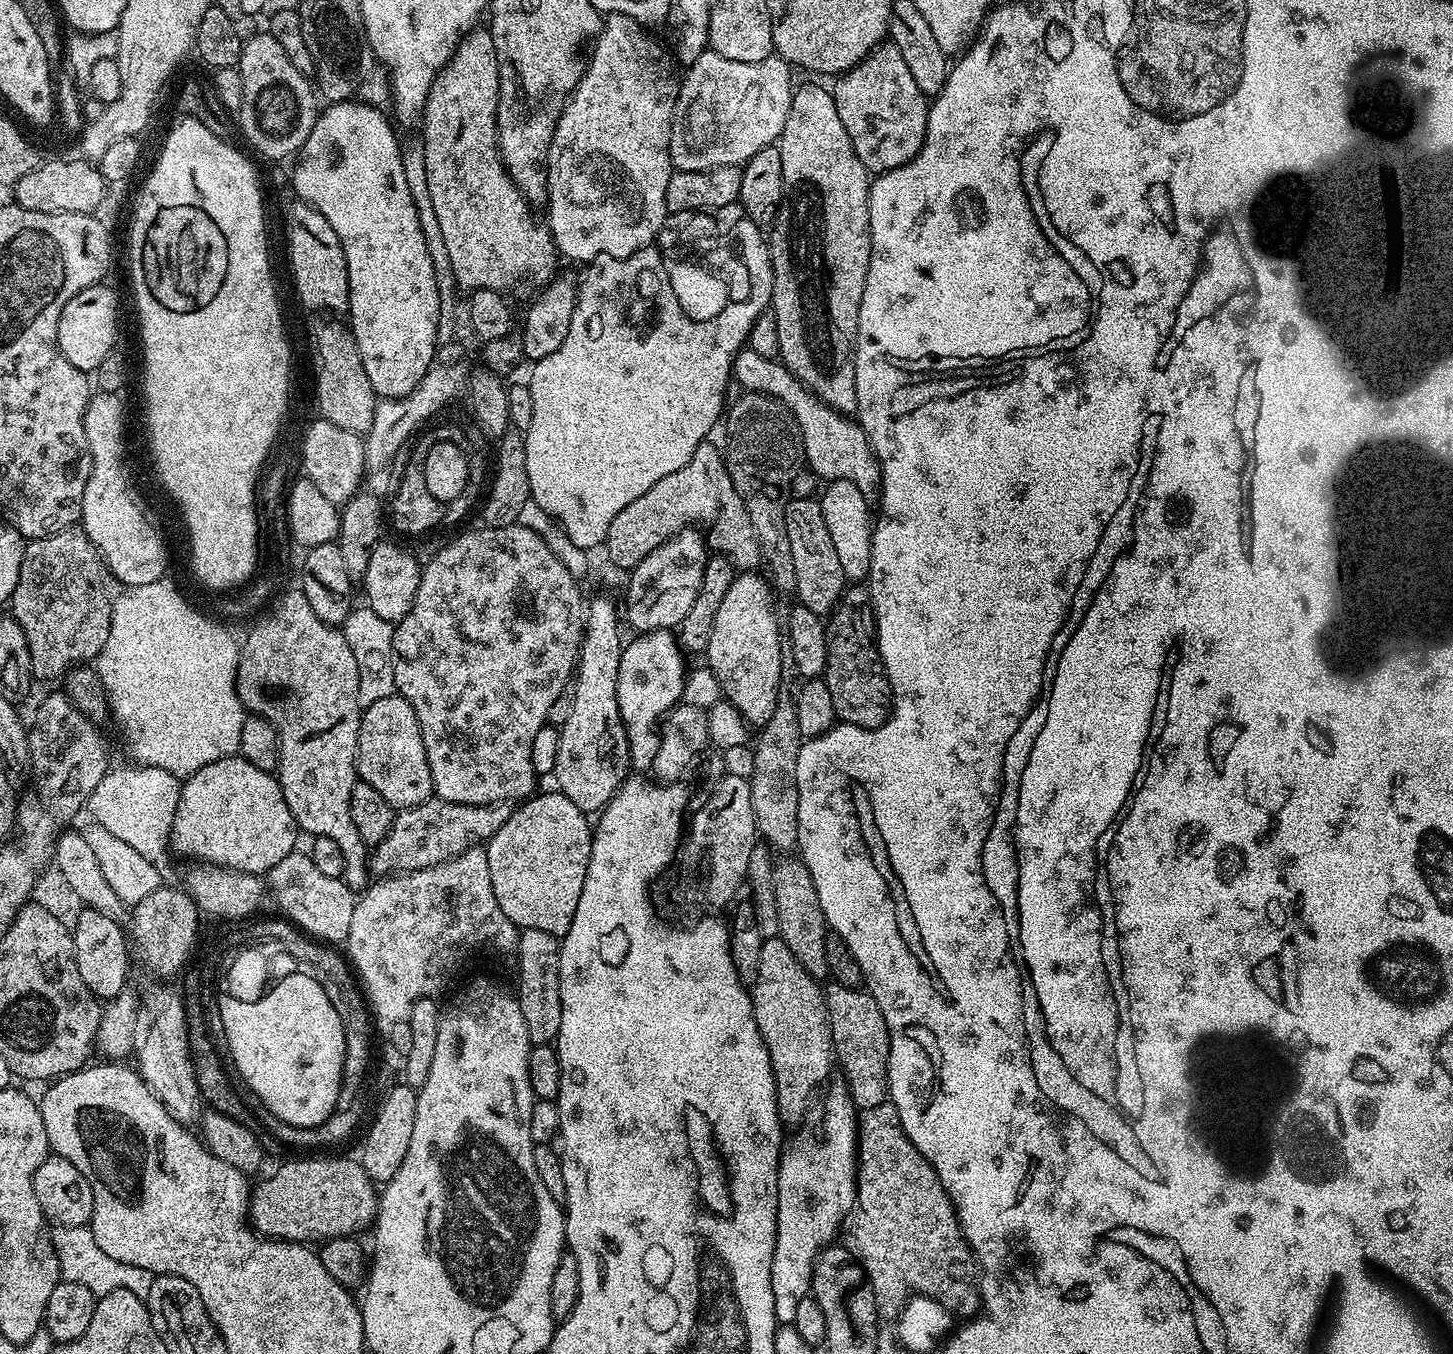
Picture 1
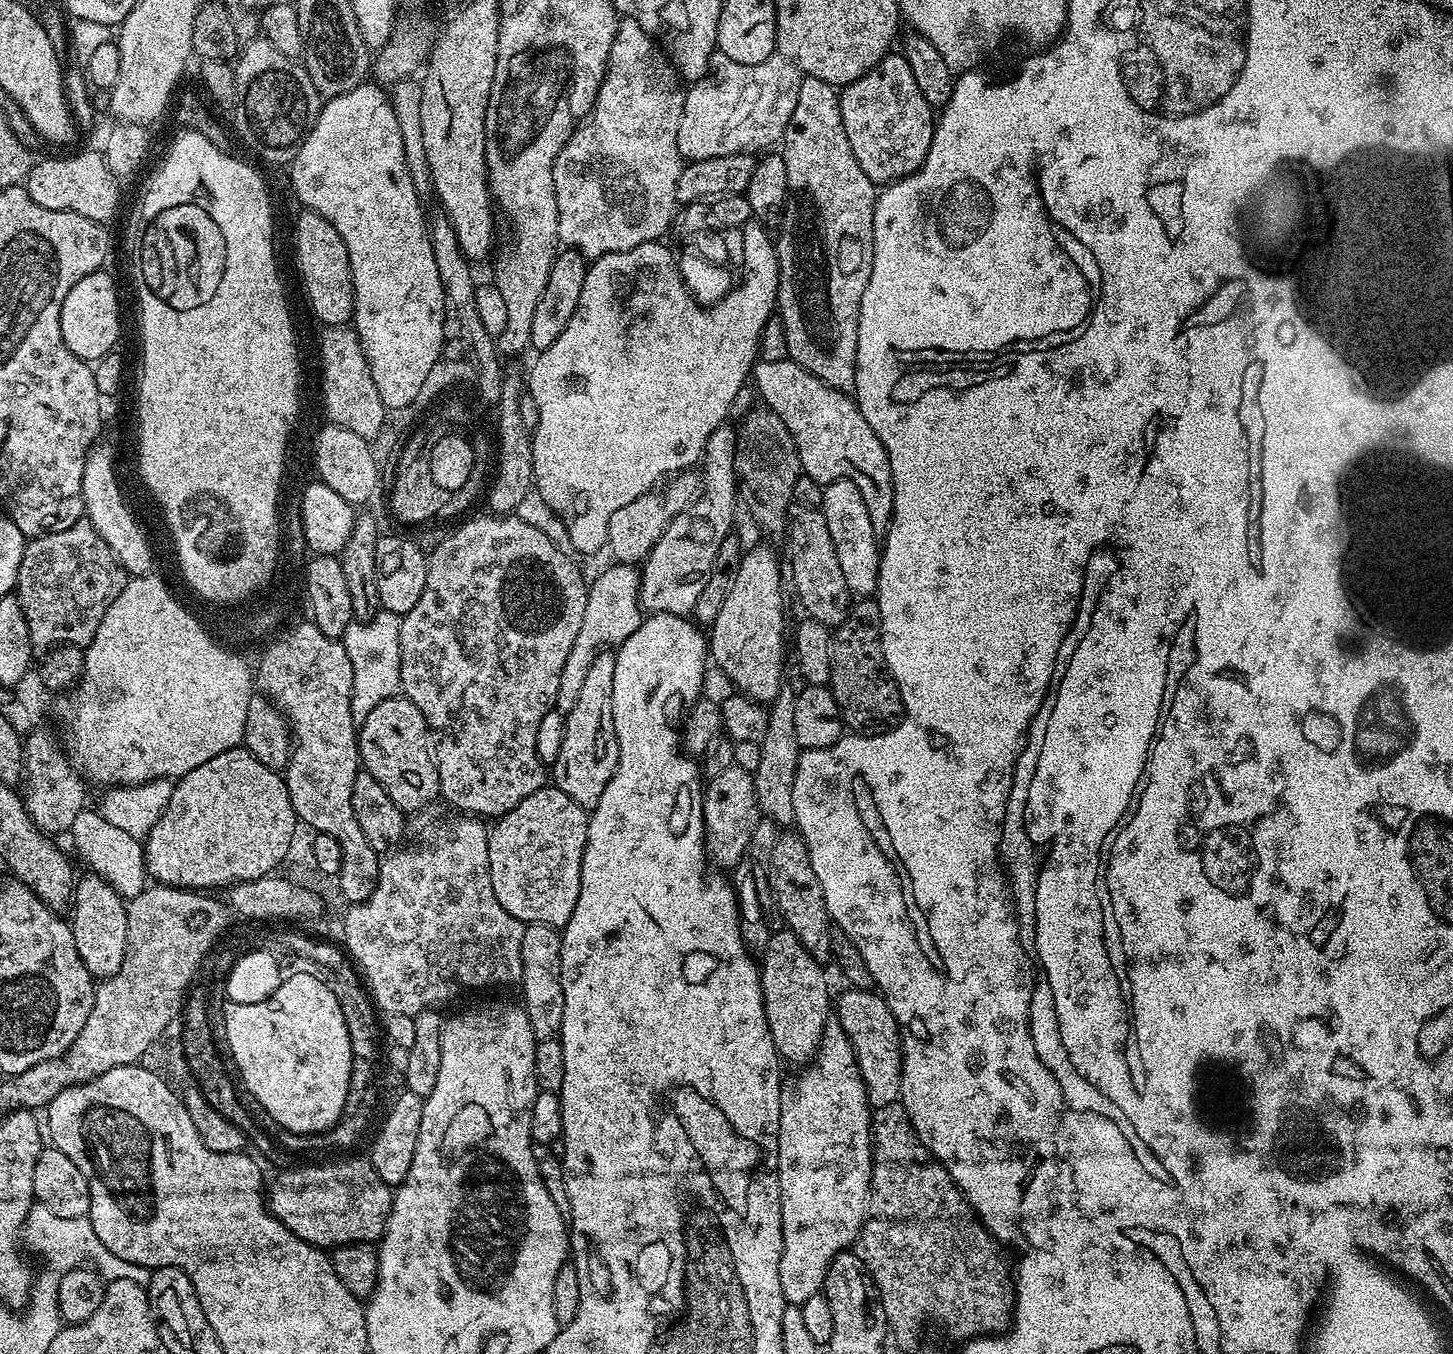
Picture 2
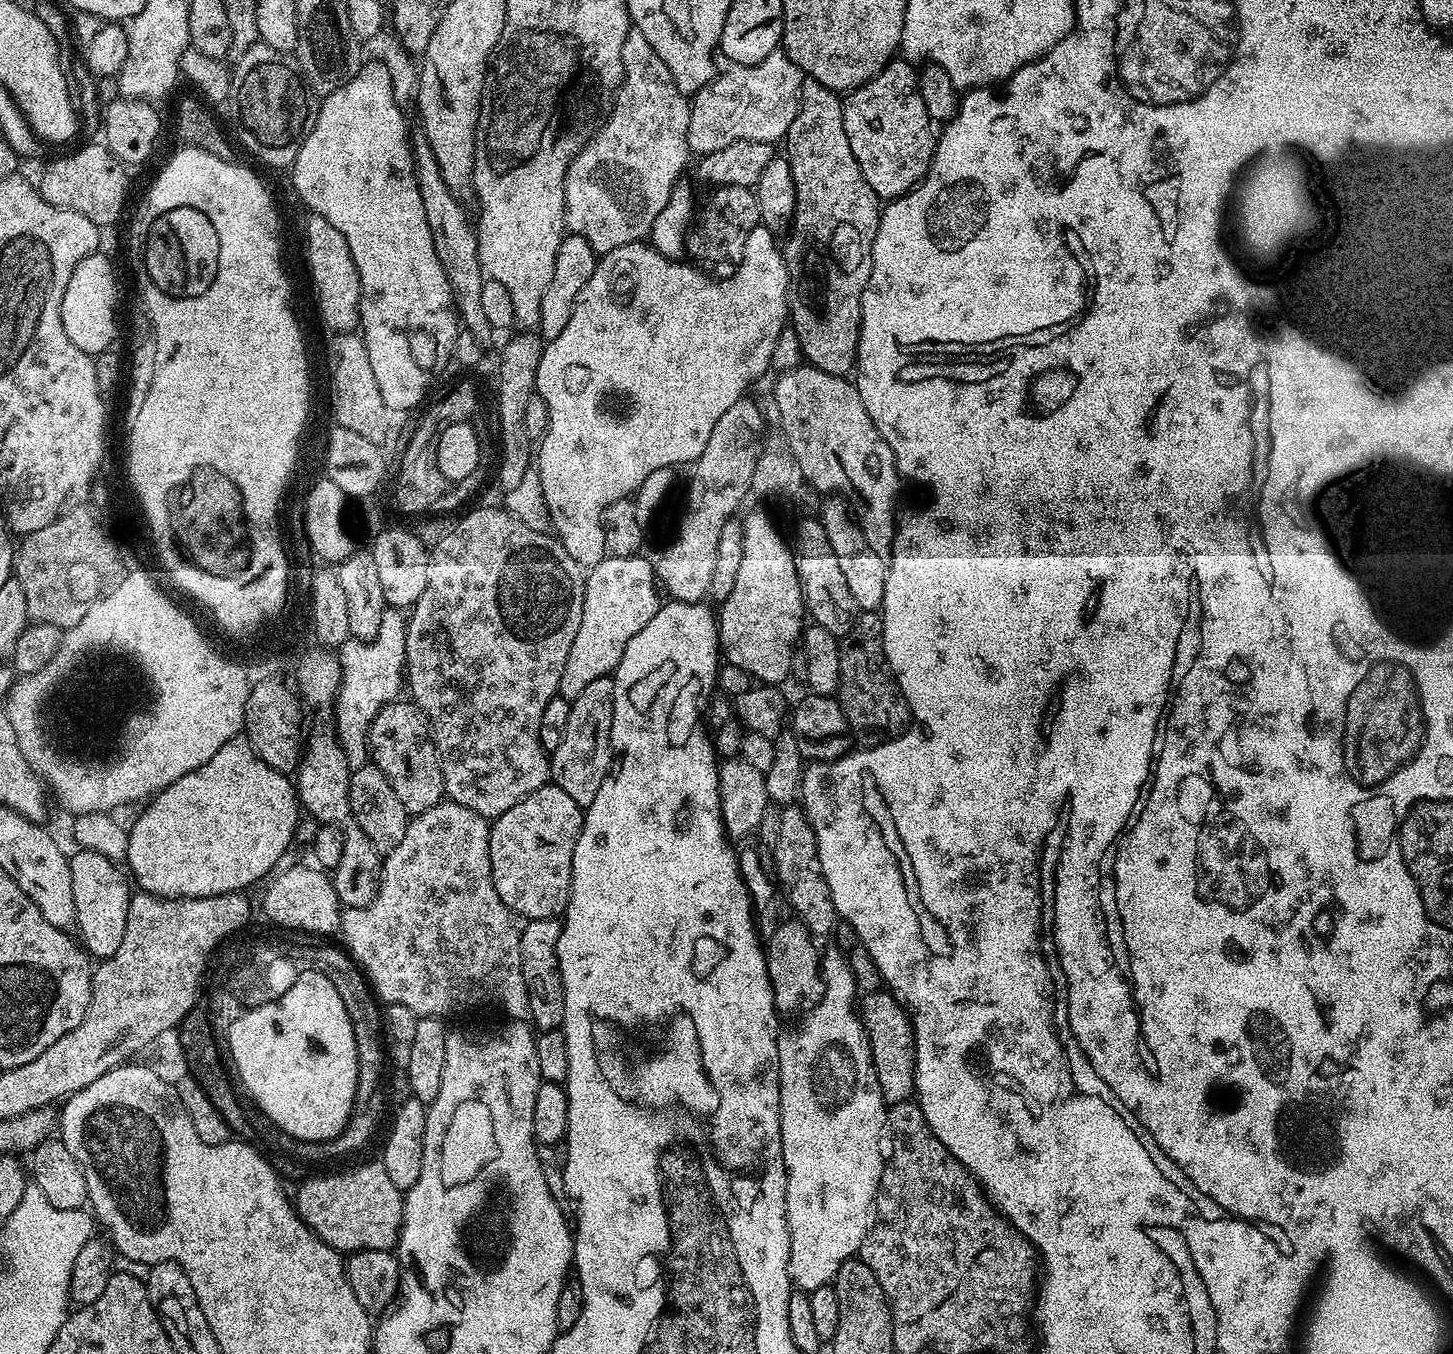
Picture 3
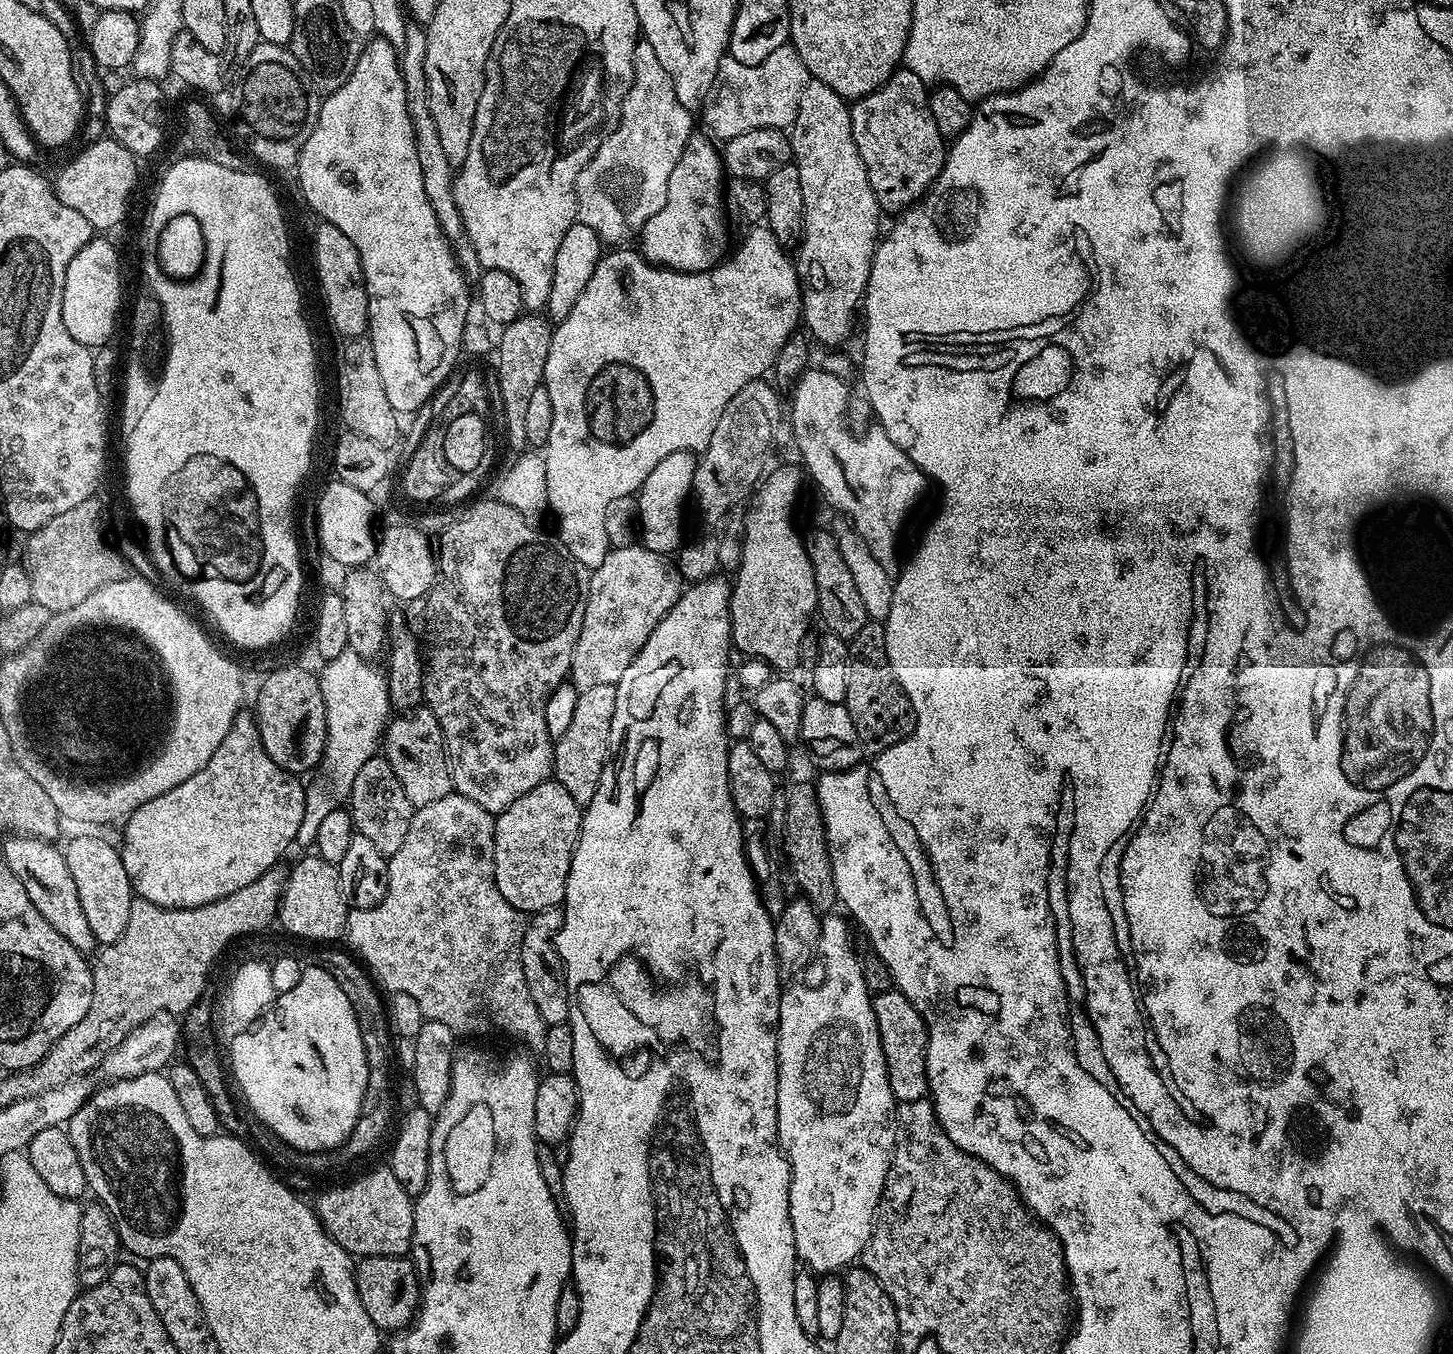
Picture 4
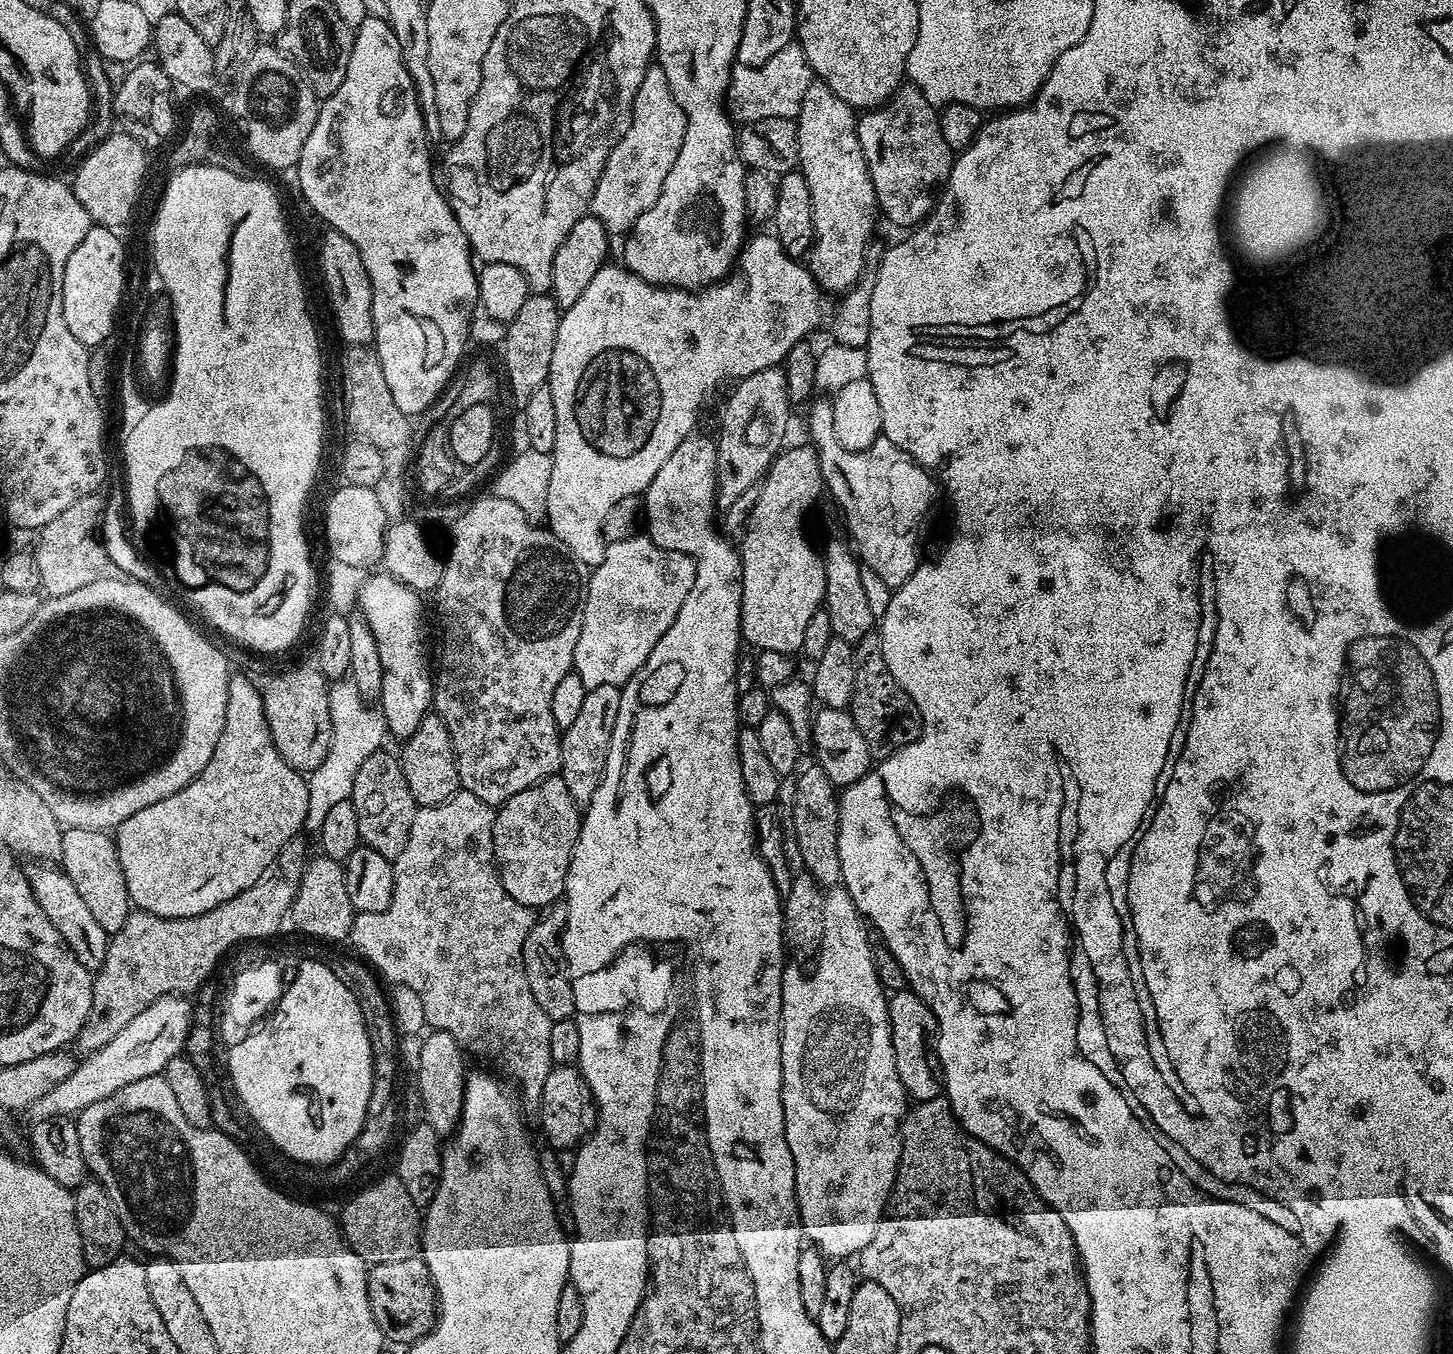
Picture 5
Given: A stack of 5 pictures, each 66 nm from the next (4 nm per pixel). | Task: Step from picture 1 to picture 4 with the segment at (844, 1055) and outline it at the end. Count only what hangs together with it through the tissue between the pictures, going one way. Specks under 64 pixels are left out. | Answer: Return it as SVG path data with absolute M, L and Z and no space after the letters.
M877 992L872 997L874 1018L878 1022L878 1034L882 1042L882 1054L886 1058L886 1070L890 1078L890 1090L897 1102L905 1104L923 1100L929 1095L926 1074L926 1046L928 1025L918 1010L901 992Z

